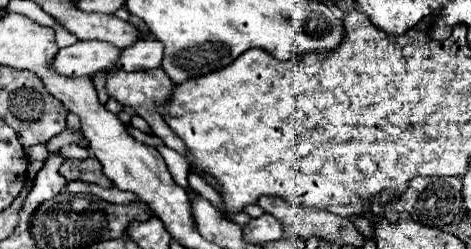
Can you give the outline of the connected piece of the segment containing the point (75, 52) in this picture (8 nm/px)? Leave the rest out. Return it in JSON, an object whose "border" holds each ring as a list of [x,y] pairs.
{"border":[[[84,42],[62,48],[54,60],[52,70],[62,76],[92,76],[98,70],[108,70],[116,64],[118,48],[108,42]]]}

